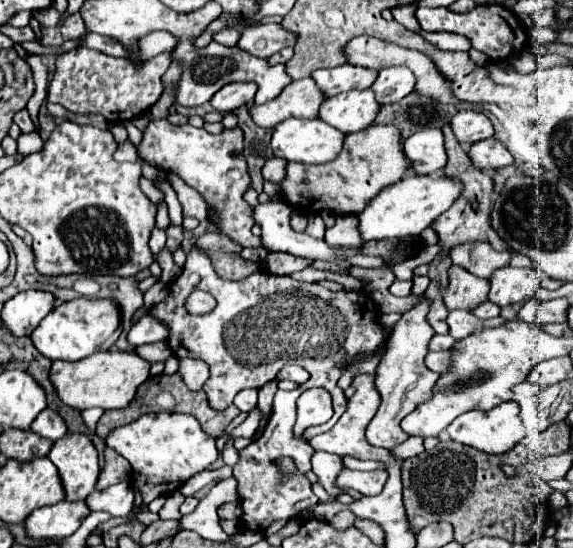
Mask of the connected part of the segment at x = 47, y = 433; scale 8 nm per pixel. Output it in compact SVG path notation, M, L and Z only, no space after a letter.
M46 408L46 410L42 410L38 414L38 418L32 422L30 430L36 432L38 436L44 436L44 438L52 440L52 442L64 438L64 434L68 432L66 424L62 422L62 418L54 410L50 410L50 408Z

